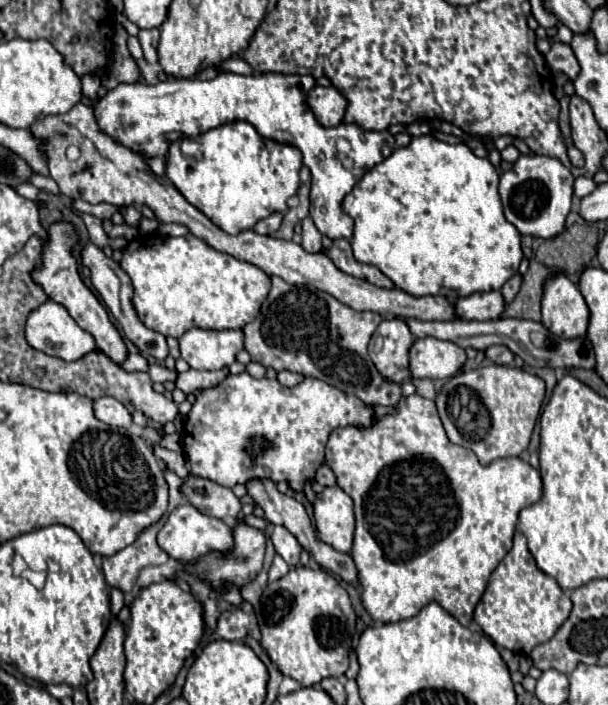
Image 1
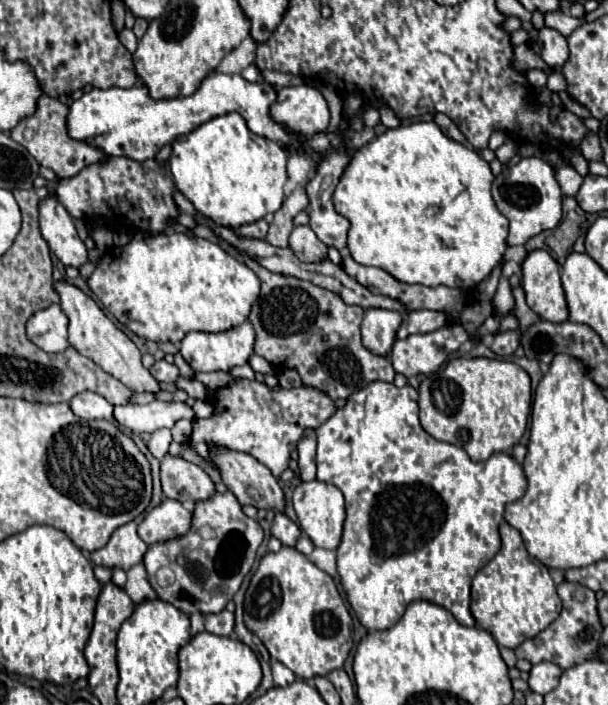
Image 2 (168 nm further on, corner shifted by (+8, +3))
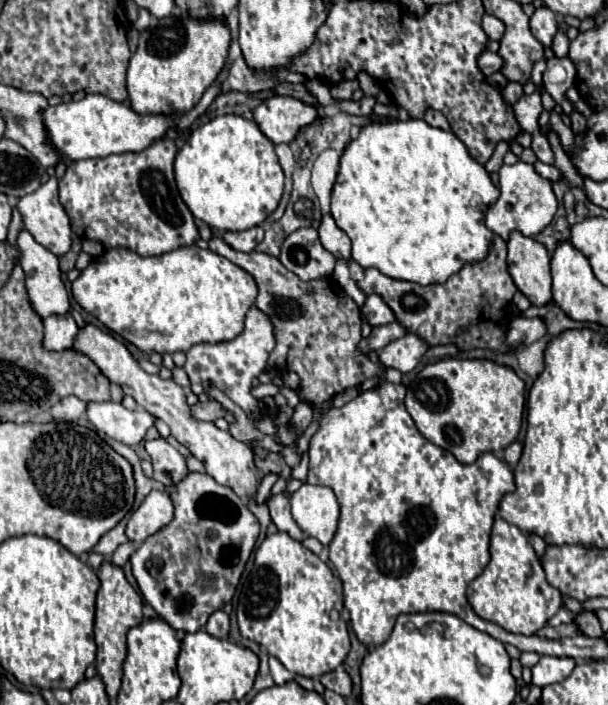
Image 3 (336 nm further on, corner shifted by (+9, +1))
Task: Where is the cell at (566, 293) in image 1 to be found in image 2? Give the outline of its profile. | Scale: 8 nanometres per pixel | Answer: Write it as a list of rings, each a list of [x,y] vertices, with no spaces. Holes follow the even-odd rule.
[[[543,248],[531,250],[521,262],[521,286],[527,296],[529,308],[549,322],[565,322],[567,302],[563,296],[559,264]]]

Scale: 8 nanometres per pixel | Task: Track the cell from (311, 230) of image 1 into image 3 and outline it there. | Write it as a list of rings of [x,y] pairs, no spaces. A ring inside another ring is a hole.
[[[298,228],[292,232],[284,240],[278,258],[300,280],[330,278],[336,264],[336,258],[320,244],[314,228]]]

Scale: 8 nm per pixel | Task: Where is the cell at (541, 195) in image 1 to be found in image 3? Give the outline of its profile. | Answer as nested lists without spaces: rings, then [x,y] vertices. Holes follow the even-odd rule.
[[[518,160],[512,166],[502,166],[500,168],[500,196],[498,200],[486,208],[486,226],[500,236],[504,242],[510,240],[512,232],[522,232],[524,236],[536,236],[538,232],[542,232],[554,218],[556,210],[558,210],[558,200],[554,196],[552,190],[552,182],[542,178],[532,164],[526,164],[522,160]]]

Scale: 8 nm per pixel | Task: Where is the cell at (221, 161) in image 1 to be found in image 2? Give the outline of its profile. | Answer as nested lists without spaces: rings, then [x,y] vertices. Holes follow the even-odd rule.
[[[229,112],[217,118],[211,118],[209,122],[201,124],[193,132],[189,132],[183,140],[183,136],[175,138],[173,142],[173,154],[169,158],[169,170],[175,180],[177,190],[193,202],[193,206],[213,220],[217,226],[225,228],[239,228],[243,224],[251,224],[261,220],[267,212],[277,212],[283,202],[283,186],[287,182],[285,172],[287,152],[277,142],[257,136],[247,128],[247,122],[241,114]]]

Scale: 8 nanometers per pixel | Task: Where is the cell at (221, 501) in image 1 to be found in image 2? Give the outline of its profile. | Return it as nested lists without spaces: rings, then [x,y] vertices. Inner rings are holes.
[[[165,454],[161,460],[161,486],[167,498],[187,506],[193,506],[195,500],[205,500],[215,492],[215,484],[203,468],[171,454]]]

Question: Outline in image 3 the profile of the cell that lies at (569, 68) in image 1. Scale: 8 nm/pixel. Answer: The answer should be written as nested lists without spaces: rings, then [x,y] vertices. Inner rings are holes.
[[[538,8],[530,18],[530,28],[542,46],[552,48],[552,38],[558,30],[558,18],[550,8]]]

